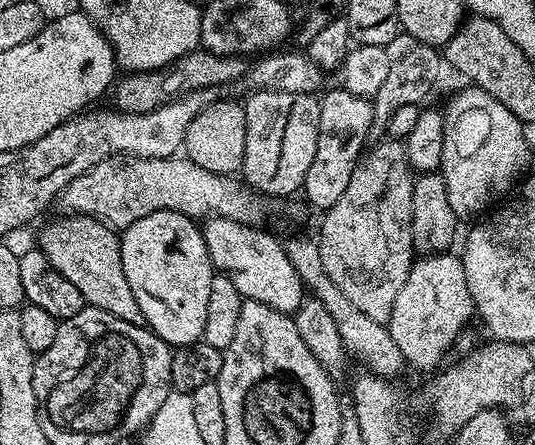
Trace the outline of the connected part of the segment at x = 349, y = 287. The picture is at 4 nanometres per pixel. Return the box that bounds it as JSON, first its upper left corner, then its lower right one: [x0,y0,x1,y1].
[317,140,417,324]

